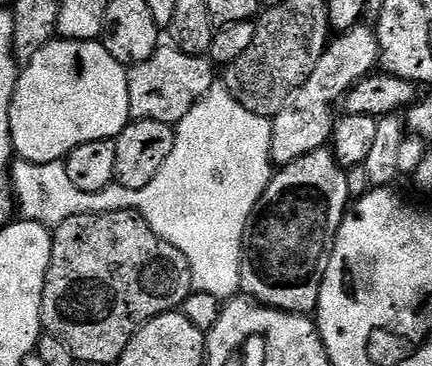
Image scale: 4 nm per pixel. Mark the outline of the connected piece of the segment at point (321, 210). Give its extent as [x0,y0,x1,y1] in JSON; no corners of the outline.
[241,150,351,315]

